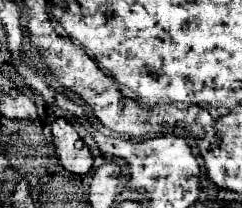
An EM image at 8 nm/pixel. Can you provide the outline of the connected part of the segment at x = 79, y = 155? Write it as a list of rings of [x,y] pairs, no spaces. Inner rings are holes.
[[[57,118],[51,124],[51,136],[55,144],[55,156],[67,172],[83,176],[91,170],[93,156],[81,136],[75,132],[73,124],[69,124],[65,118]]]

